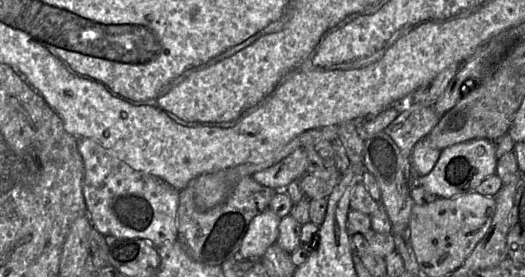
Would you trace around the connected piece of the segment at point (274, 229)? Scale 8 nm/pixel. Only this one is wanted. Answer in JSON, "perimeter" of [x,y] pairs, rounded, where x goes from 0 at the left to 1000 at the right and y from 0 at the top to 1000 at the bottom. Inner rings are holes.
{"perimeter":[[[512,751],[476,801],[461,866],[453,928],[465,939],[497,939],[510,895],[526,877],[535,783]]]}

